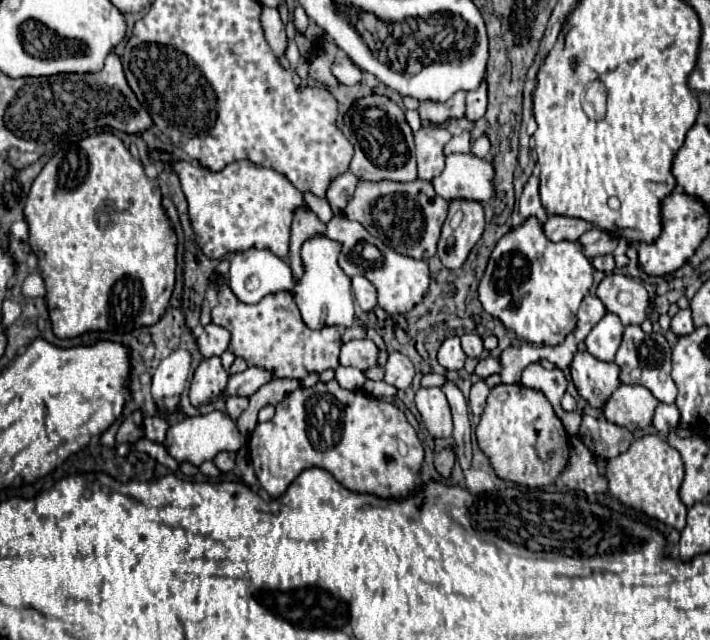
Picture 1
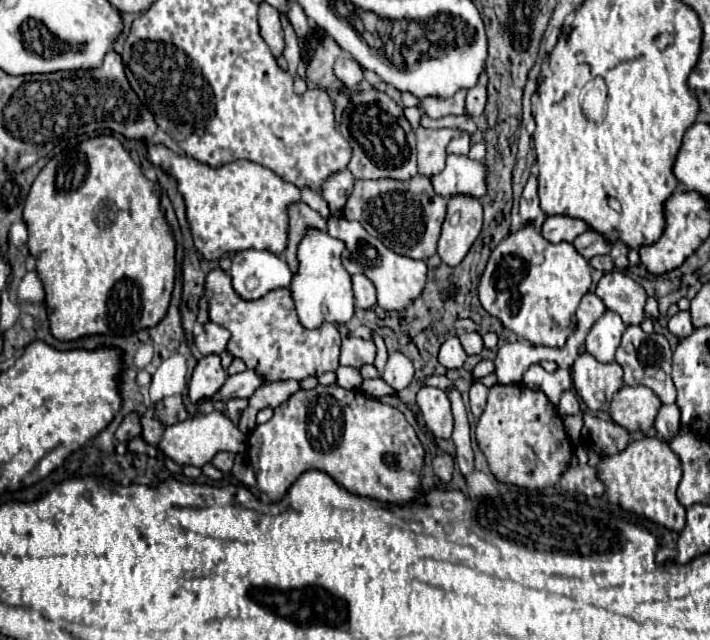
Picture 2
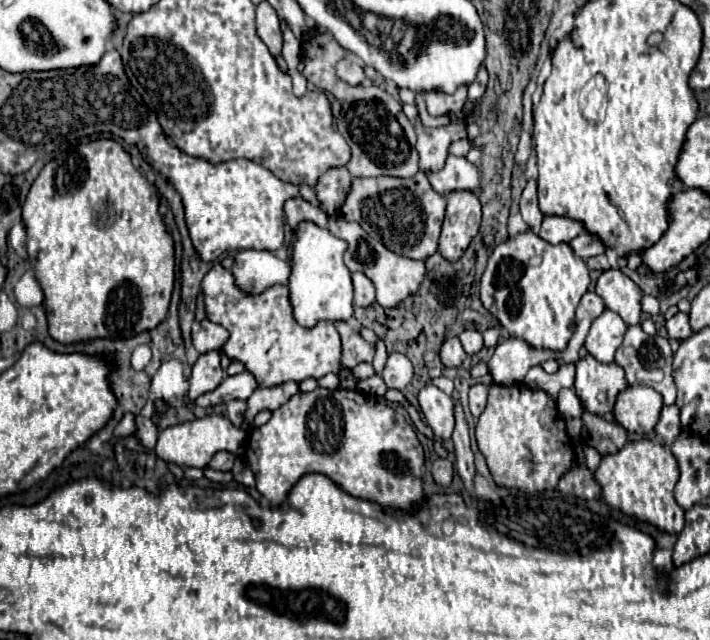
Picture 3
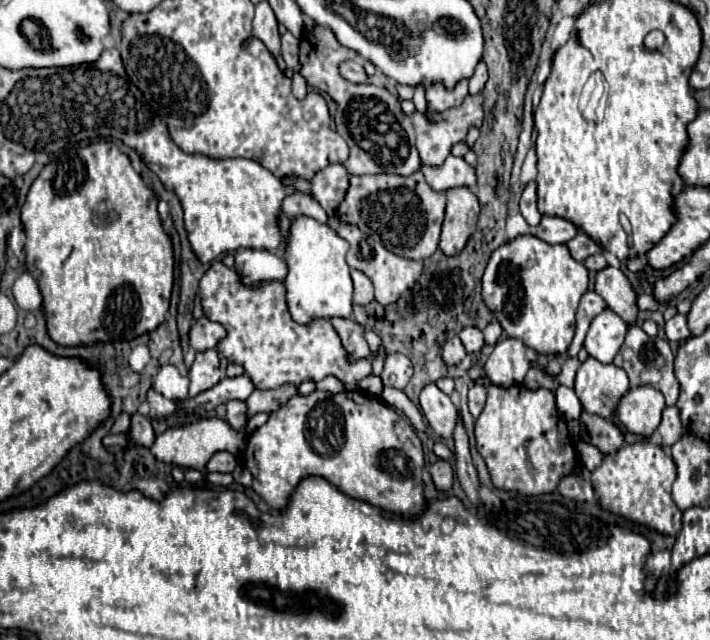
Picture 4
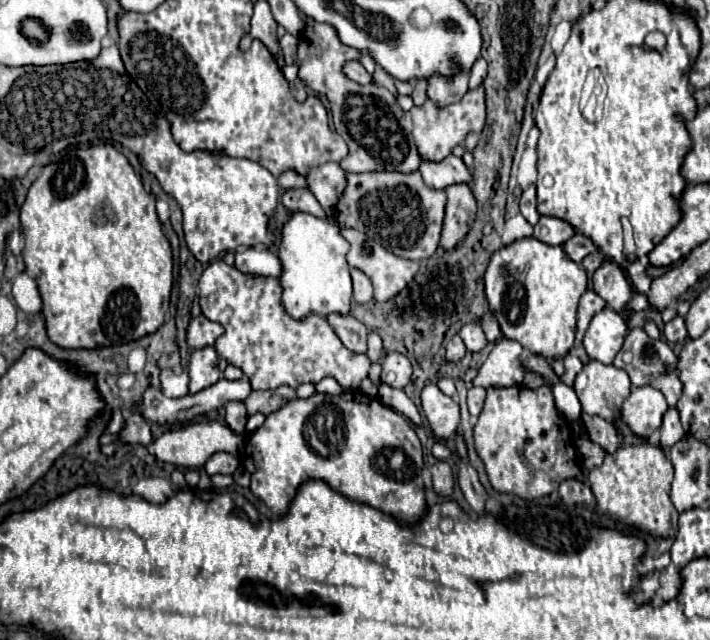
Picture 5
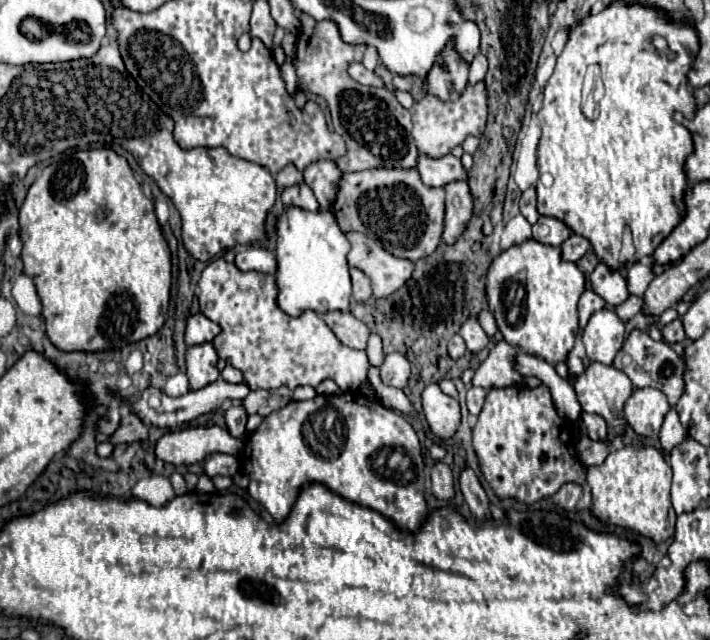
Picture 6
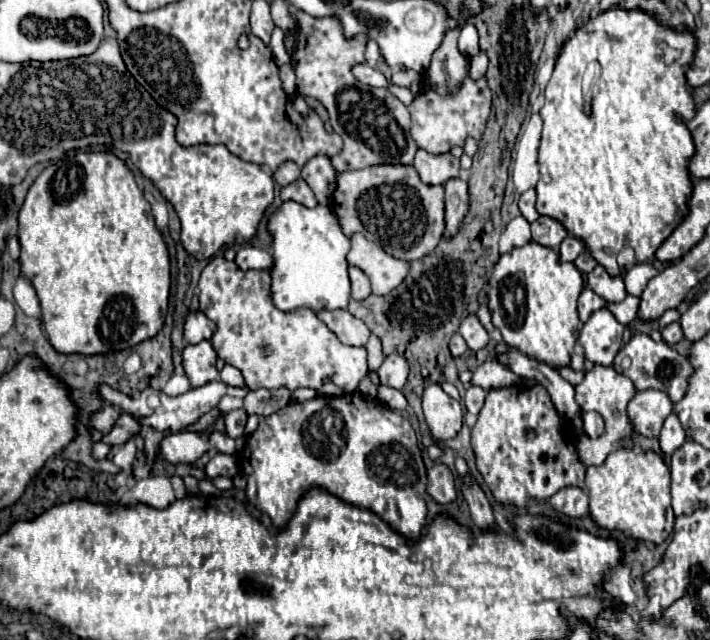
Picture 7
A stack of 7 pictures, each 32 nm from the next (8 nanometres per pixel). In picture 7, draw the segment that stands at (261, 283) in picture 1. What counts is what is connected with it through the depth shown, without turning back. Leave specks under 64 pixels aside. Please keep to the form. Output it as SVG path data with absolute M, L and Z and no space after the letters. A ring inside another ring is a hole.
M240 246L236 264L244 270L268 270L268 264L272 264L272 254L254 246Z

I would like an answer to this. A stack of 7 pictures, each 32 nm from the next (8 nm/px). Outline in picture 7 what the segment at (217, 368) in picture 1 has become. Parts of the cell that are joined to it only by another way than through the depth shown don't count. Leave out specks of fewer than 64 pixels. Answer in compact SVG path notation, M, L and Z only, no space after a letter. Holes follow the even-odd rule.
M208 340L184 346L182 366L184 366L184 372L186 372L186 376L194 388L218 378L216 352Z

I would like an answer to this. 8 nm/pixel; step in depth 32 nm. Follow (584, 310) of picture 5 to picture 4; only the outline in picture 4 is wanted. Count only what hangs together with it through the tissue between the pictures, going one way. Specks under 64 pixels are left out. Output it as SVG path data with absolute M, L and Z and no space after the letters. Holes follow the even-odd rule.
M586 292L580 298L580 306L578 306L578 312L576 312L576 334L574 334L574 340L568 348L568 356L578 356L592 318L596 314L600 314L604 308L606 308L606 304L596 292Z

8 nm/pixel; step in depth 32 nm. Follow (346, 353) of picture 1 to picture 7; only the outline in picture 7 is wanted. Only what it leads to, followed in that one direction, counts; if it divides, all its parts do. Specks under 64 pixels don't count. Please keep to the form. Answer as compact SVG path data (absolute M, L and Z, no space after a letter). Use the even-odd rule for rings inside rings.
M320 310L320 312L316 312L316 316L320 316L320 320L334 334L338 334L340 342L344 342L344 344L364 346L370 338L366 324L358 318L354 318L348 310Z

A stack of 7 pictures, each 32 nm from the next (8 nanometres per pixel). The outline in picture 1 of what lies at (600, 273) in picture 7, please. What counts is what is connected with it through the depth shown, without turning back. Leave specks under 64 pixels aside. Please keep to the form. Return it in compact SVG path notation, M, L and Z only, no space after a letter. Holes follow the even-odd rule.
M608 274L598 284L596 296L602 300L606 310L620 316L622 324L642 324L646 320L648 292L646 288L630 276Z

